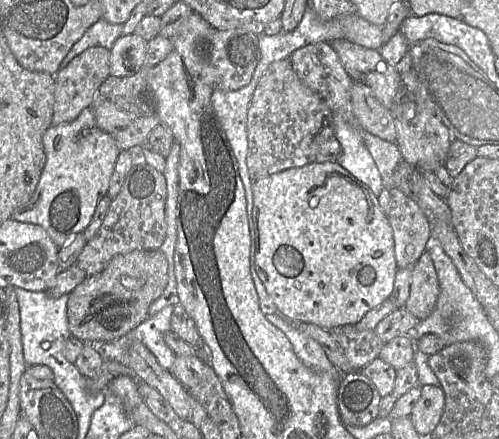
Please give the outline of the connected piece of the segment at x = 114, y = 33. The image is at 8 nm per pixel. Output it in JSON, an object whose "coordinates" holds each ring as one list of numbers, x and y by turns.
{"coordinates":[[103,17,93,24,70,49,63,59,60,69,65,68,77,55,93,46,101,46,111,50,115,41,122,36,124,24,112,24]]}

